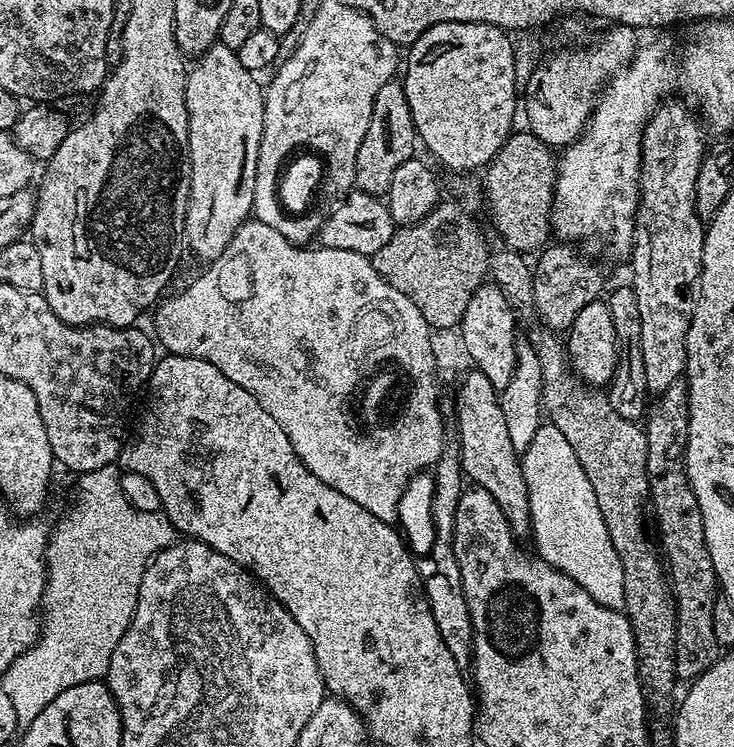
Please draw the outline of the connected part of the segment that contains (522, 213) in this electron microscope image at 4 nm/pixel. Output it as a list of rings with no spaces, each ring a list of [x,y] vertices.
[[[516,130],[483,173],[482,192],[486,197],[486,208],[488,204],[497,230],[504,235],[503,243],[521,254],[535,253],[549,243],[556,162],[553,149],[542,143],[534,133]]]

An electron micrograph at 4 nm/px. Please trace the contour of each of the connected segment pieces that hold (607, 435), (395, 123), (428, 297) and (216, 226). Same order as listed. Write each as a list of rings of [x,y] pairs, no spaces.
[[[536,326],[530,337],[532,348],[538,354],[538,362],[542,362],[542,408],[547,419],[562,432],[562,437],[570,444],[578,462],[582,462],[582,470],[586,470],[586,478],[590,478],[590,486],[594,486],[594,498],[598,498],[598,510],[602,510],[602,518],[606,522],[606,530],[610,530],[610,540],[614,542],[614,550],[618,550],[618,558],[622,562],[622,570],[626,574],[626,602],[623,611],[634,630],[640,681],[644,683],[644,695],[649,709],[660,716],[673,711],[672,691],[678,685],[676,675],[676,598],[672,595],[672,586],[666,571],[666,565],[658,551],[657,545],[648,537],[648,528],[644,525],[644,507],[648,504],[648,449],[650,436],[640,429],[641,425],[634,420],[618,418],[614,406],[610,406],[607,395],[593,385],[584,383],[572,371],[563,339],[552,329]]]
[[[390,79],[378,90],[378,98],[374,98],[370,126],[366,126],[366,138],[362,138],[362,146],[358,146],[356,188],[383,197],[390,186],[390,178],[394,178],[394,170],[398,170],[402,162],[413,159],[417,155],[416,148],[418,152],[418,137],[406,102],[406,90],[399,79]]]
[[[441,202],[416,224],[397,227],[390,242],[370,257],[376,273],[386,278],[398,294],[406,294],[433,330],[455,329],[462,314],[466,314],[470,298],[489,275],[490,247],[472,217],[475,215],[459,203],[451,203]]]
[[[222,43],[211,44],[205,52],[199,53],[196,65],[191,65],[184,82],[184,97],[186,98],[186,114],[188,115],[188,153],[190,154],[190,194],[188,195],[188,209],[184,219],[184,238],[187,251],[192,251],[203,262],[217,260],[226,250],[234,238],[236,231],[244,225],[244,221],[253,215],[252,203],[254,202],[254,174],[258,170],[258,146],[262,142],[262,126],[264,125],[264,94],[265,89],[259,84],[257,77],[242,62],[238,62],[235,48]]]

